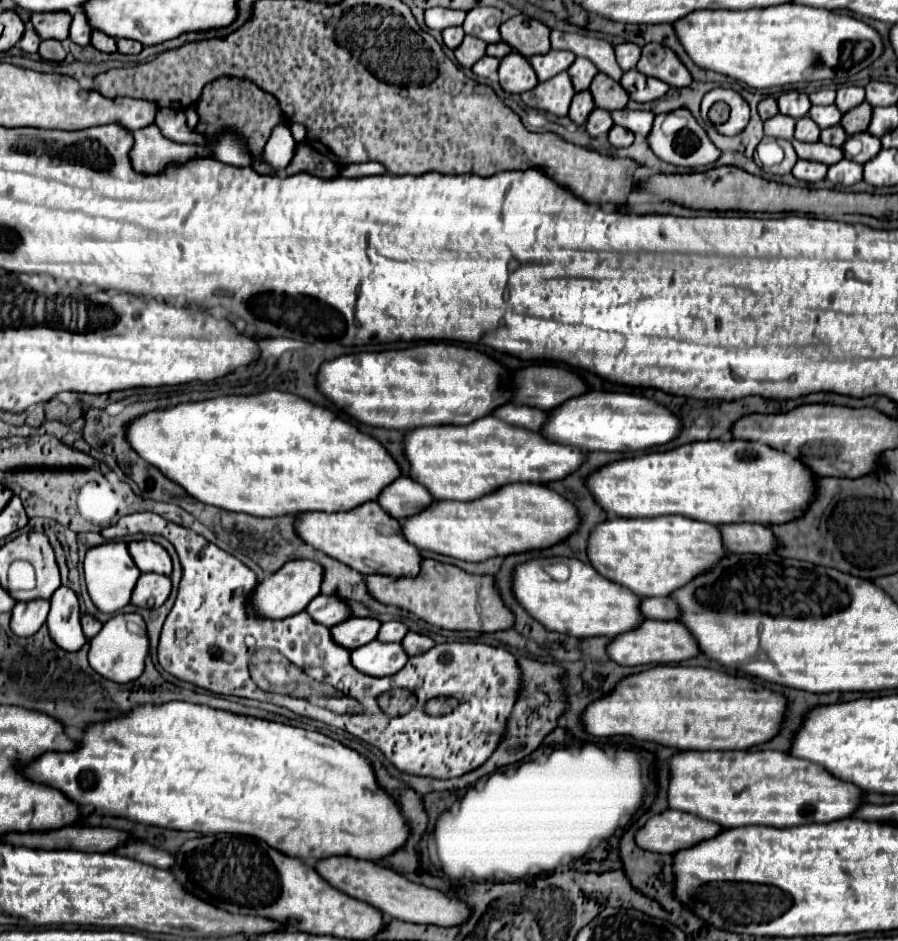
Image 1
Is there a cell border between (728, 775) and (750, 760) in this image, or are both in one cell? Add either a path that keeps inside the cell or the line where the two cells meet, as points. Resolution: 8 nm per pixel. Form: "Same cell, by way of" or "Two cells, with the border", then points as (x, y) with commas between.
Same cell, by way of (738, 765)

